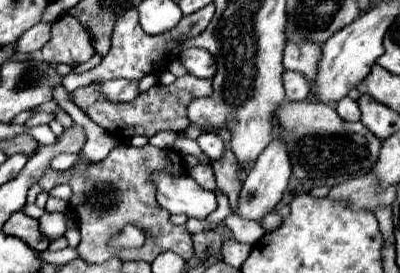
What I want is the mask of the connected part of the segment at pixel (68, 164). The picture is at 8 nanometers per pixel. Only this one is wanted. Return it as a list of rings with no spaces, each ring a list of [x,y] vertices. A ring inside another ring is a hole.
[[[60,154],[52,160],[50,166],[54,170],[64,171],[74,166],[74,164],[76,164],[77,161],[77,154]]]

